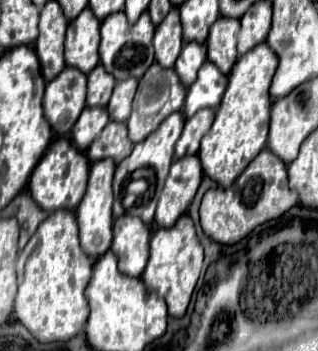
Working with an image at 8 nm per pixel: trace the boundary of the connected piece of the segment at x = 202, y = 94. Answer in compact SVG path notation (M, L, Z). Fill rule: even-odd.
M206 61L198 71L198 79L188 87L184 115L192 117L198 109L218 107L222 101L222 93L226 91L226 85L228 77L222 75L216 65Z

